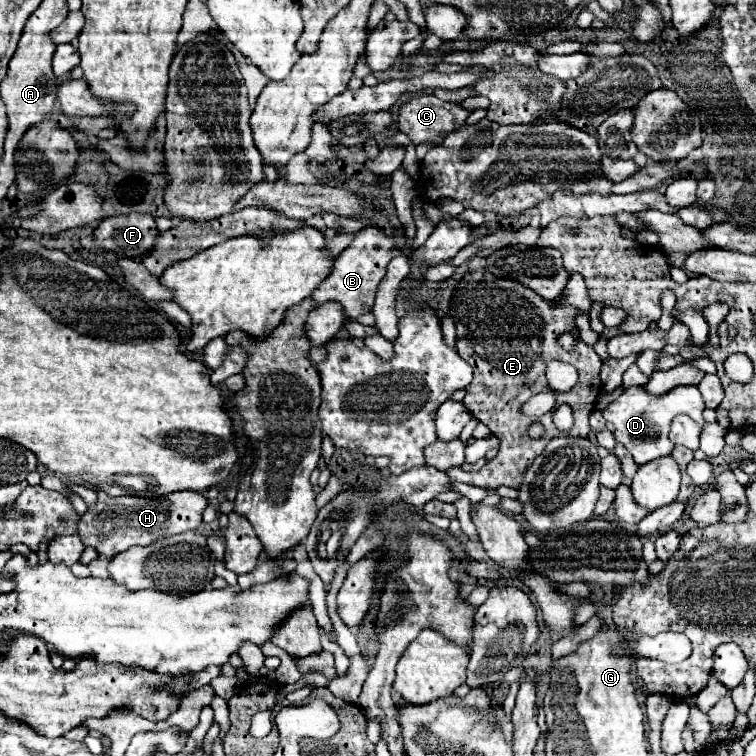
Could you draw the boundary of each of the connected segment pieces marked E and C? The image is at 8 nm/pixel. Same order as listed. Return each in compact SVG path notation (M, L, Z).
M478 270L478 272L468 272L454 288L454 302L452 302L452 318L454 318L454 324L456 324L456 332L458 332L458 352L462 354L462 358L474 368L474 380L470 382L470 386L466 386L466 396L464 396L464 406L470 410L470 414L484 422L492 434L500 440L500 450L498 450L498 456L490 462L484 464L484 468L480 472L464 472L462 468L452 468L448 470L448 476L454 478L456 482L466 482L466 484L472 484L472 486L478 486L478 488L498 488L498 486L510 486L510 488L518 488L520 482L522 482L522 476L524 476L524 470L534 462L536 456L542 454L542 450L546 448L546 444L560 436L560 430L554 426L552 422L552 410L546 412L544 416L540 418L534 418L538 420L544 428L546 428L546 434L544 438L540 440L532 440L528 438L528 426L532 424L532 418L522 414L522 404L526 400L530 400L534 394L540 394L540 392L546 392L548 390L548 382L546 382L546 364L550 360L562 360L562 362L570 362L572 366L578 368L578 374L580 374L580 380L578 384L566 392L566 394L558 394L556 396L556 408L566 402L572 406L572 412L574 412L574 428L572 428L572 436L576 438L588 438L590 434L590 426L588 426L588 416L600 396L600 366L602 366L602 360L600 356L594 352L594 348L582 344L582 346L576 346L574 352L566 352L562 348L556 346L556 336L562 334L562 332L570 332L574 330L574 322L572 322L572 316L576 314L576 308L572 306L550 306L544 298L540 298L536 292L524 288L522 284L510 280L510 278L496 278L492 276L490 272L484 272L484 270Z
M412 92L400 106L398 128L414 144L434 142L463 126L472 111L456 102L444 102L430 92Z

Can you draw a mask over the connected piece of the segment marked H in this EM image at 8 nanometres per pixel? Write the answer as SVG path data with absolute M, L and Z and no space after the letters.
M100 490L98 502L90 506L86 514L80 518L78 534L84 546L96 548L104 558L110 560L132 546L148 546L150 542L162 540L164 536L196 530L202 524L202 512L206 506L208 500L204 498L204 494L194 494L194 490L180 490L178 494L168 494L166 498L110 498Z

